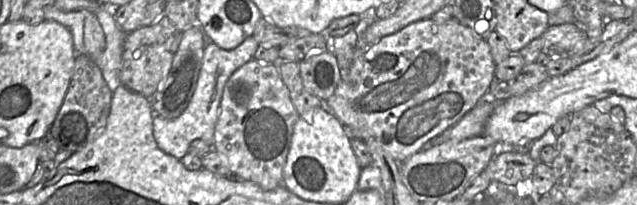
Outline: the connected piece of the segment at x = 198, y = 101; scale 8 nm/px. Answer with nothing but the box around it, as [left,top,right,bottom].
[153,36,259,159]

